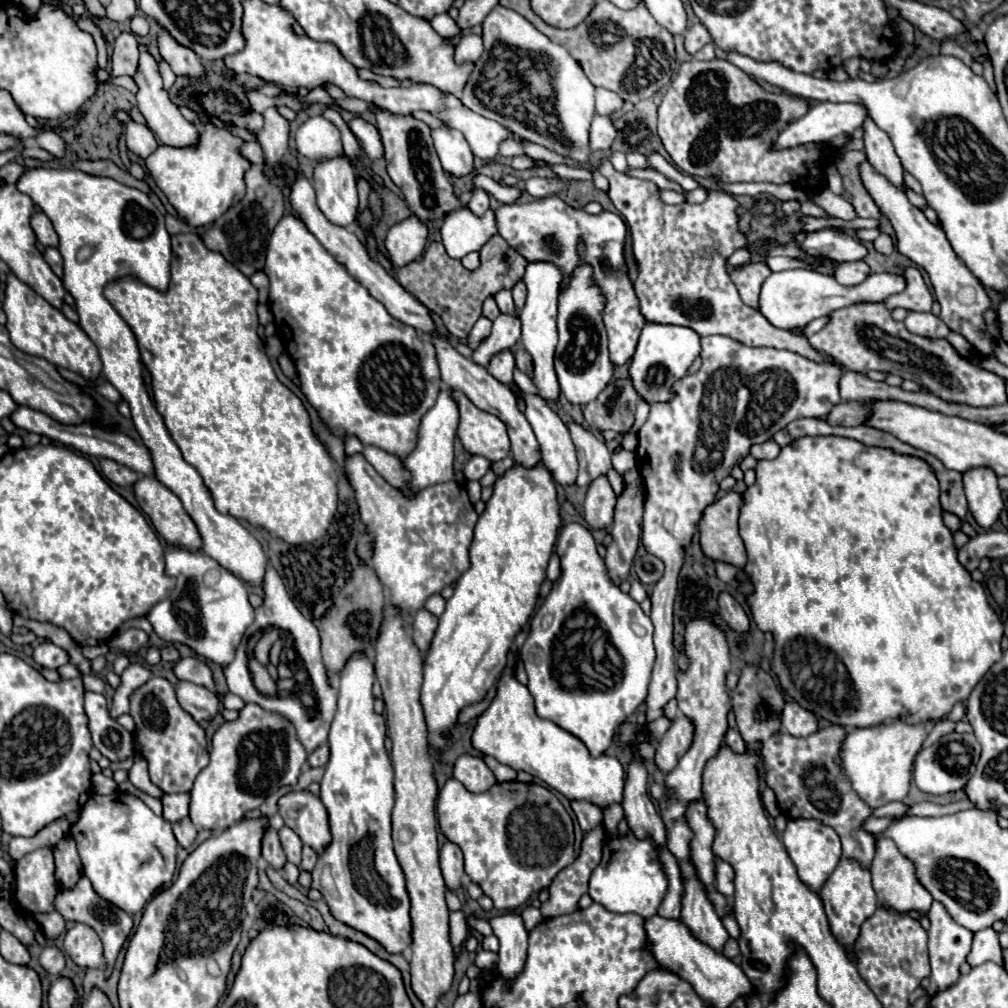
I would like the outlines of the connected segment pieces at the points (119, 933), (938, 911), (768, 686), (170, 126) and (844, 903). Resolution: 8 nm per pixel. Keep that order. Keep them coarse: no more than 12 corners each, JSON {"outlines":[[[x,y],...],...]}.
{"outlines":[[[88,877],[56,895],[66,921],[86,923],[106,949],[106,977],[132,917],[90,887]],[[932,903],[928,911],[930,987],[936,995],[960,977],[972,931]],[[744,667],[730,693],[746,745],[782,727],[778,685]],[[140,47],[138,109],[168,147],[196,147],[200,131],[170,99],[158,63]],[[842,859],[820,895],[846,947],[878,909],[870,871]]]}

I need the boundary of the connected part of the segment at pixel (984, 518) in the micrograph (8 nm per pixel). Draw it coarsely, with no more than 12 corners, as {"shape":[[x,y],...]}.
{"shape":[[990,469],[964,473],[968,509],[990,529],[1004,509]]}

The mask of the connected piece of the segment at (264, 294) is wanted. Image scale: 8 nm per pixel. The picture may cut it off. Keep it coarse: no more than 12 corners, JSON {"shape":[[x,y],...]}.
{"shape":[[258,271],[250,281],[258,289],[260,303],[268,303],[268,277]]}

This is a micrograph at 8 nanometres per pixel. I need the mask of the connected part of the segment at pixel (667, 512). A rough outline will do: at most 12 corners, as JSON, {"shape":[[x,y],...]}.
{"shape":[[702,337],[638,467],[654,585],[648,721],[676,697],[674,597],[720,481],[840,403],[842,367]]}

